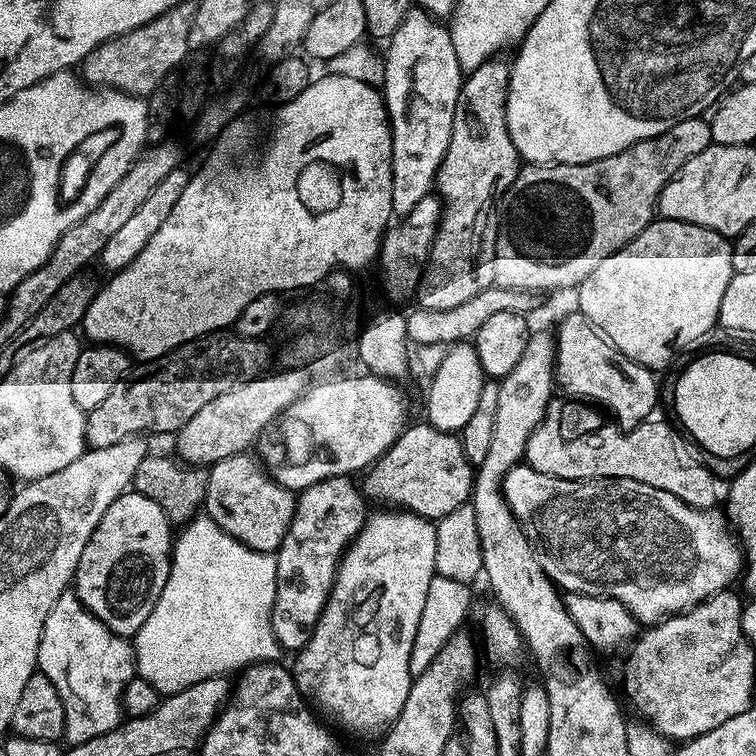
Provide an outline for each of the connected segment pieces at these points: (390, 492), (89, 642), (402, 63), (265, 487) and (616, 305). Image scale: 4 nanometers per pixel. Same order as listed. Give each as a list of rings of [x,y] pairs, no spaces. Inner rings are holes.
[[[421,422],[417,428],[406,428],[396,444],[372,465],[364,478],[362,491],[369,501],[377,500],[380,506],[391,506],[435,522],[469,503],[474,468],[468,463],[459,439]]]
[[[65,594],[58,598],[58,602],[54,602],[44,623],[36,662],[39,675],[50,678],[60,704],[64,707],[63,739],[69,740],[69,745],[90,742],[91,739],[121,727],[124,692],[136,676],[136,653],[125,637],[109,631],[75,595]]]
[[[413,7],[408,12],[406,18],[402,22],[402,26],[398,28],[391,40],[387,41],[386,48],[388,53],[383,53],[384,62],[384,82],[382,85],[382,95],[384,97],[384,109],[388,112],[388,124],[392,127],[392,210],[397,217],[403,218],[408,216],[414,210],[414,206],[418,206],[418,202],[422,202],[422,198],[426,198],[435,189],[436,175],[442,166],[442,160],[446,158],[446,152],[450,146],[451,134],[454,130],[454,114],[458,106],[458,98],[460,97],[460,88],[466,79],[466,73],[458,62],[458,54],[454,50],[454,42],[452,41],[452,33],[441,21],[434,16],[422,11],[418,7]]]
[[[252,454],[231,456],[207,469],[208,489],[203,511],[238,542],[255,552],[275,553],[288,534],[296,514],[297,497],[283,488]]]
[[[653,219],[636,235],[627,248],[621,248],[594,270],[578,286],[578,311],[591,322],[602,336],[623,356],[644,368],[664,368],[683,348],[696,344],[708,331],[717,327],[722,294],[733,278],[732,244],[714,230],[677,220]]]

